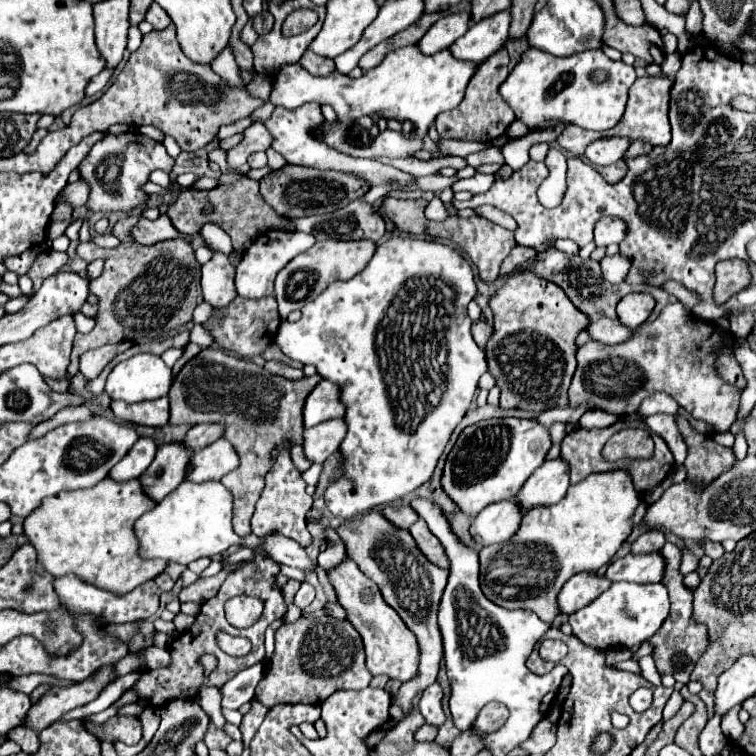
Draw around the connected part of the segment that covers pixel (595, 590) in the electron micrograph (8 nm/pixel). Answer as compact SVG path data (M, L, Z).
M580 572L564 584L558 604L564 614L576 612L578 608L584 608L594 598L598 598L604 590L608 590L610 584L612 582L606 576L600 576L596 572Z

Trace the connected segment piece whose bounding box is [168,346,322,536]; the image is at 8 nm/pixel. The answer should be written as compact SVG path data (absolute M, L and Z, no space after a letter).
M204 348L198 356L194 356L176 376L170 388L170 424L204 424L204 422L220 422L226 426L224 438L230 440L240 456L240 466L226 474L222 478L222 484L232 492L234 496L234 518L232 526L238 536L248 536L250 534L250 512L254 512L254 504L258 502L258 496L262 492L262 480L266 472L270 470L270 464L274 464L274 456L278 456L278 448L282 444L302 444L302 432L304 432L304 422L302 422L302 410L306 396L314 390L314 386L322 380L320 374L314 376L304 376L300 380L286 380L282 376L276 376L272 372L266 372L262 366L238 358L222 348Z

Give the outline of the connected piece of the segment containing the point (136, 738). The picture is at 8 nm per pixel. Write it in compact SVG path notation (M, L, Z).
M114 716L108 722L96 726L92 722L84 722L86 730L102 742L124 742L124 744L138 744L142 738L142 726L138 718L132 716Z

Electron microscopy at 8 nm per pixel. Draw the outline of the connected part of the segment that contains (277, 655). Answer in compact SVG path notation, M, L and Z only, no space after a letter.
M298 618L276 632L276 648L264 666L264 676L256 688L254 700L272 708L276 704L320 704L340 688L362 690L372 674L364 664L364 646L356 628L348 620Z

